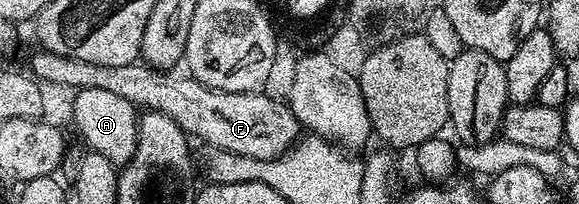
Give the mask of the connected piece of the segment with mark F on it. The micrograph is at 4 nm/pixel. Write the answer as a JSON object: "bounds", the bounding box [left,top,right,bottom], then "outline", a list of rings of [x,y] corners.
{"bounds":[31,49,303,160],"outline":[[[42,49],[41,54],[37,54],[33,58],[33,70],[31,69],[32,77],[40,80],[42,83],[48,84],[50,82],[53,86],[73,86],[77,90],[83,88],[103,88],[107,92],[115,92],[115,96],[123,96],[123,100],[127,100],[135,107],[144,108],[145,110],[158,110],[167,116],[171,116],[171,120],[175,120],[175,124],[179,124],[181,131],[185,133],[190,139],[196,140],[198,138],[201,142],[206,142],[206,147],[222,150],[223,152],[235,152],[239,156],[251,156],[255,160],[271,160],[272,158],[280,158],[282,154],[286,154],[288,150],[292,150],[293,143],[302,135],[303,127],[297,121],[297,117],[291,112],[291,108],[284,101],[281,102],[277,98],[272,98],[271,95],[265,94],[266,92],[258,92],[252,90],[251,92],[223,92],[222,90],[211,90],[203,83],[197,81],[192,76],[184,76],[185,78],[176,78],[173,72],[164,72],[162,70],[155,70],[151,66],[142,64],[140,61],[132,62],[131,64],[119,64],[118,66],[103,66],[101,64],[87,64],[85,60],[71,60],[69,56],[59,56],[52,54],[47,49]]]}

